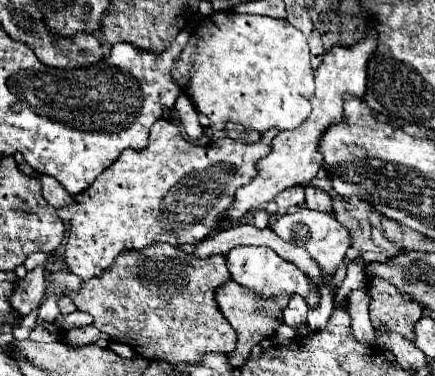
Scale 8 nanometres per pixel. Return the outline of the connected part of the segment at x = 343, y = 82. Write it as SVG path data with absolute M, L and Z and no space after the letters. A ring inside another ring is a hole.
M371 28L367 38L343 48L343 46L335 46L331 48L325 56L321 66L315 70L315 92L313 92L313 112L311 116L295 130L289 132L279 132L273 142L271 142L271 152L265 158L259 158L257 162L257 176L247 184L241 186L235 192L235 200L233 206L229 208L229 212L225 212L225 216L221 216L221 222L229 220L229 222L239 222L247 212L259 208L261 204L267 204L275 198L275 194L279 194L281 190L293 188L293 186L305 186L309 184L315 174L319 172L323 158L317 150L319 140L323 136L323 132L327 130L329 124L343 120L343 94L349 92L353 96L365 98L365 82L367 82L367 62L373 54L377 46L377 34Z

